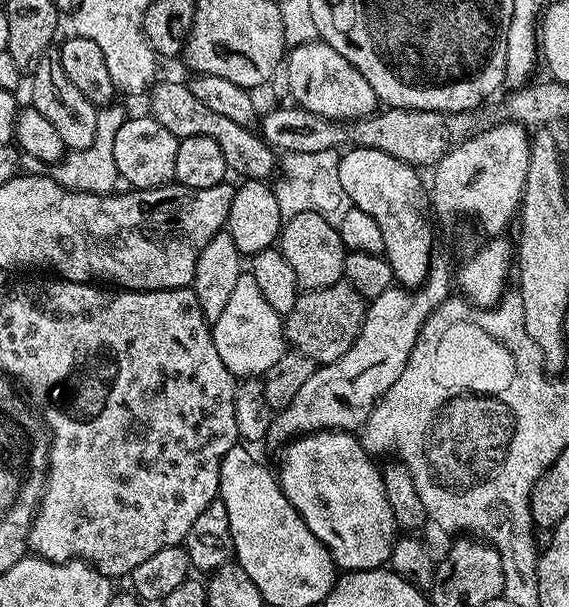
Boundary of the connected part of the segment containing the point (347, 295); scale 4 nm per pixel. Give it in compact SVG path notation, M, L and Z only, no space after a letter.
M346 280L334 282L329 288L303 290L297 304L293 304L291 311L285 315L285 337L298 353L309 356L316 364L341 360L341 356L345 356L345 352L349 352L349 348L355 342L363 318L367 315L367 308L368 303Z

